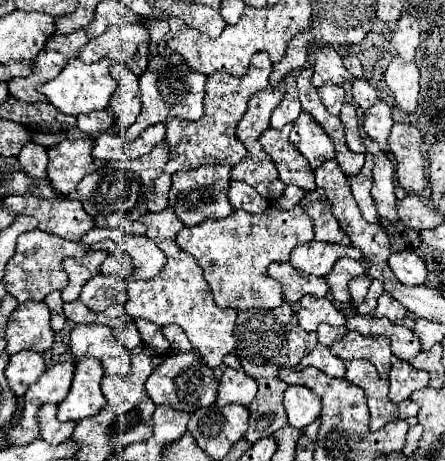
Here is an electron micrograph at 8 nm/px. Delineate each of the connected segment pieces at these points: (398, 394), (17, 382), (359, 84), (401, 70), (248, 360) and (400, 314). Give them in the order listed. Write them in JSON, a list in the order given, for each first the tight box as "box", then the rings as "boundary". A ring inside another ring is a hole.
[{"box":[389,359,429,403],"boundary":[[[397,359],[389,373],[389,399],[393,403],[409,399],[409,395],[417,389],[429,385],[429,373],[417,371],[411,363]]]},{"box":[5,351,45,397],"boundary":[[[19,351],[11,355],[7,367],[5,367],[5,377],[9,381],[11,391],[21,397],[31,383],[35,383],[43,373],[45,373],[45,363],[43,357],[35,351]]]},{"box":[351,79,379,111],"boundary":[[[355,79],[353,87],[351,87],[351,97],[353,101],[365,111],[369,107],[373,107],[373,103],[379,101],[379,93],[375,87],[371,87],[365,79]]]},{"box":[385,61,419,113],"boundary":[[[395,61],[389,63],[385,71],[385,83],[393,91],[397,107],[403,113],[413,113],[419,105],[419,87],[417,87],[417,67],[413,63]]]},{"box":[235,303,291,443],"boundary":[[[283,303],[277,309],[267,311],[241,311],[235,321],[235,355],[245,369],[249,377],[253,377],[259,385],[259,391],[255,399],[249,405],[249,429],[245,433],[245,439],[255,443],[261,437],[273,435],[281,425],[287,425],[287,415],[283,409],[283,391],[289,387],[285,381],[279,379],[279,369],[291,367],[287,363],[287,351],[285,351],[285,331],[287,323],[291,319],[291,305]]]},{"box":[373,293,407,323],"boundary":[[[383,293],[383,295],[379,297],[379,303],[377,303],[377,309],[375,309],[373,315],[375,315],[375,317],[387,317],[387,319],[391,319],[393,323],[399,323],[399,321],[407,315],[407,311],[405,311],[405,307],[401,307],[401,303],[397,303],[391,295]]]}]

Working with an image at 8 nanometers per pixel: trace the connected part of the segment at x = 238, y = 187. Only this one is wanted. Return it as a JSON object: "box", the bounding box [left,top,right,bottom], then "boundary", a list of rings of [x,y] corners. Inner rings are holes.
{"box":[227,181,269,213],"boundary":[[[231,181],[227,195],[233,209],[245,209],[249,213],[263,213],[269,207],[267,199],[263,199],[257,191],[253,191],[253,187],[241,181]]]}

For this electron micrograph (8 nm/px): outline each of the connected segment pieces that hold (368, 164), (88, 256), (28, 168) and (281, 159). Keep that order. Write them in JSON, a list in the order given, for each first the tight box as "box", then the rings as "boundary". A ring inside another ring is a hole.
[{"box":[349,155,377,223],"boundary":[[[367,155],[363,169],[357,175],[349,177],[349,185],[351,185],[353,197],[355,197],[361,213],[363,213],[363,217],[369,223],[375,223],[377,221],[377,207],[373,207],[373,197],[371,197],[371,185],[373,185],[371,169],[373,169],[373,157]]]},{"box":[61,251,109,301],"boundary":[[[87,251],[79,259],[65,259],[63,269],[69,277],[69,283],[61,291],[63,301],[75,301],[79,297],[83,285],[101,271],[99,267],[101,267],[101,263],[105,261],[107,255],[109,255],[109,251]]]},{"box":[17,143,47,177],"boundary":[[[25,143],[17,161],[21,163],[21,169],[25,169],[25,175],[41,177],[41,167],[47,165],[47,149],[41,149],[41,145],[35,143]]]},{"box":[259,123,317,191],"boundary":[[[293,123],[285,125],[279,131],[269,127],[259,137],[259,143],[263,145],[263,151],[273,159],[279,179],[285,185],[297,185],[305,191],[313,191],[313,189],[317,189],[313,169],[309,167],[307,159],[289,143],[291,127],[293,127]]]}]

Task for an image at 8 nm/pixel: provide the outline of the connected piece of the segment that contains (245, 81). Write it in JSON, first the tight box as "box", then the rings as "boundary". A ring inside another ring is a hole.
{"box":[165,51,273,175],"boundary":[[[259,51],[251,57],[249,71],[243,77],[231,77],[231,75],[225,75],[225,73],[209,75],[207,81],[205,81],[205,97],[203,97],[205,111],[203,111],[203,117],[199,121],[193,121],[193,123],[177,119],[177,117],[165,121],[167,143],[169,143],[169,149],[171,149],[169,161],[165,165],[165,173],[173,175],[177,171],[197,169],[197,167],[209,165],[209,163],[221,163],[221,165],[235,167],[239,161],[243,161],[245,155],[247,155],[247,149],[237,139],[235,129],[237,129],[237,123],[241,121],[245,109],[247,109],[249,97],[269,85],[271,67],[273,67],[273,63],[271,63],[269,55],[265,55],[265,51]]]}

